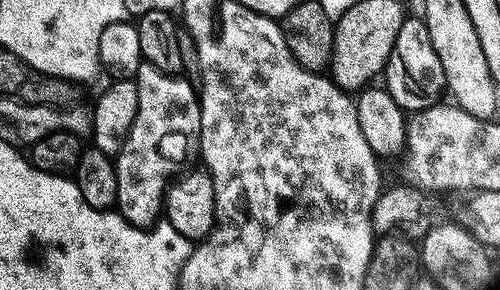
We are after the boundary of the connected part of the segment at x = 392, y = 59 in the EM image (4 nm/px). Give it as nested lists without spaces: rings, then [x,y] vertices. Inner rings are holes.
[[[410,16],[403,27],[399,27],[399,39],[395,39],[395,47],[385,65],[383,85],[404,111],[424,109],[426,105],[436,102],[441,92],[446,92],[443,64],[432,46],[428,27],[420,16]]]

